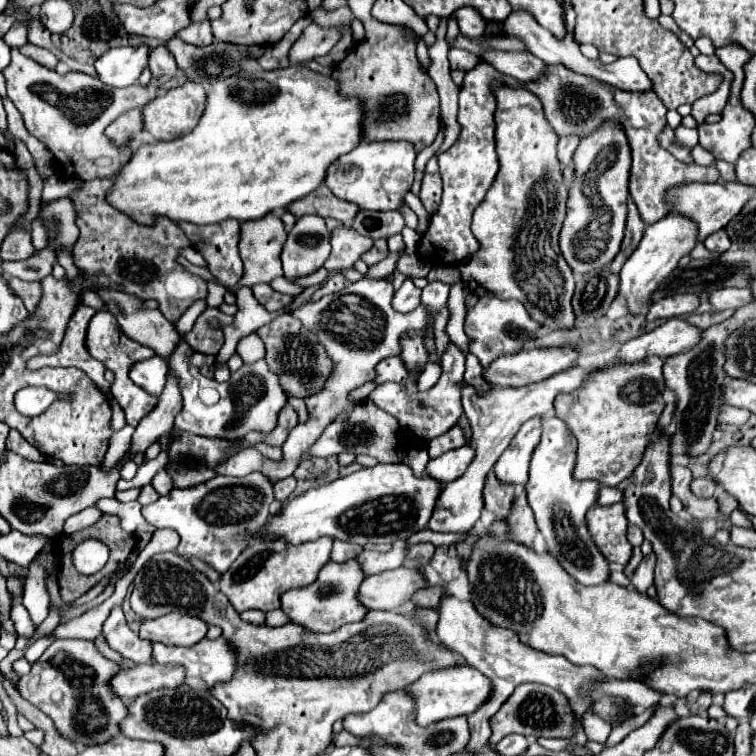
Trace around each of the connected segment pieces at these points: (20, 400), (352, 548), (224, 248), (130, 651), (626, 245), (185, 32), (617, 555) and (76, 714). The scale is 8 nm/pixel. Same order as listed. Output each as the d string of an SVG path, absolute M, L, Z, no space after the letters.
M23 388L15 394L15 406L25 416L37 416L43 410L47 410L47 406L53 400L65 400L65 398L69 398L69 396L51 392L47 388Z
M335 540L335 542L333 542L333 550L331 550L331 560L335 560L335 562L345 562L345 560L349 560L349 558L357 558L361 550L363 550L363 548L357 546L357 544L349 544L349 542L339 542L339 540Z
M223 220L219 224L195 226L195 224L179 224L195 250L203 254L207 260L209 272L223 282L223 286L233 286L239 282L243 274L243 264L239 258L239 238L241 224L239 220Z
M115 606L109 618L103 624L103 636L107 638L109 646L117 650L123 658L133 660L135 664L153 664L151 656L151 642L141 640L135 632L129 630L121 606Z
M629 200L629 216L627 216L627 228L625 228L625 238L623 238L623 244L621 244L621 250L619 254L615 256L615 260L611 262L611 270L615 274L619 274L621 266L625 264L627 256L631 256L631 252L637 248L641 236L643 236L643 230L645 230L645 224L643 220L639 218L639 212L635 208L635 204Z
M199 22L199 24L189 24L187 28L183 28L177 34L181 40L191 42L195 46L207 46L213 42L213 34L211 34L211 26L209 22Z
M591 506L587 512L587 526L593 542L611 564L625 566L631 558L633 546L627 540L625 506Z
M55 640L51 648L47 648L43 656L33 664L31 672L19 680L19 692L27 702L45 712L55 722L57 730L77 746L103 744L119 732L119 722L127 716L123 700L109 692L109 680L117 674L117 670L119 664L107 660L91 640Z

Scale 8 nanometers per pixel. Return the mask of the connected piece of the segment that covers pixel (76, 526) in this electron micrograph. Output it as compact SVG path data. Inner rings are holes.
M95 506L91 508L85 508L83 512L77 512L75 516L71 516L67 522L65 522L65 534L73 534L77 530L83 530L83 528L89 528L91 524L99 522L103 516L103 512Z

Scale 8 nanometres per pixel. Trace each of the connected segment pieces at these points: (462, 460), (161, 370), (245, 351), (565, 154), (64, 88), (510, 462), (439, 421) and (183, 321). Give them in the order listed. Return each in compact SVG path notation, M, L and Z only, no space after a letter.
M461 446L457 450L445 452L443 456L437 456L433 460L429 460L427 464L427 474L435 476L435 480L439 480L441 484L453 482L457 480L469 466L469 462L473 460L473 448L471 446Z
M155 354L149 360L133 364L129 370L129 378L149 394L159 396L167 382L167 362L159 354Z
M249 334L247 338L243 338L237 346L237 352L239 352L239 356L243 358L245 364L253 364L253 362L257 362L259 358L265 356L263 342L259 340L257 334Z
M565 136L565 138L559 140L559 146L557 146L557 158L559 158L559 162L561 162L563 166L571 164L573 152L575 152L577 144L579 144L579 138L577 138L577 136Z
M11 48L11 62L3 74L7 80L7 96L21 112L29 134L41 140L51 150L55 160L59 160L59 164L77 180L113 178L139 146L156 142L147 130L142 129L123 147L115 146L115 142L103 132L119 114L127 112L129 108L143 108L147 102L151 102L157 96L157 84L111 88L99 78L79 72L59 76L55 70L49 70L23 56L19 48Z
M539 416L523 424L523 428L515 434L515 440L511 440L511 448L503 452L495 464L495 474L501 482L521 484L521 486L527 482L531 452L535 450L535 444L539 444L541 432L543 424Z
M449 342L443 356L441 356L441 366L443 366L443 374L441 374L439 382L435 384L435 388L431 388L427 392L411 394L411 392L407 392L407 386L401 386L395 382L385 382L385 384L379 384L371 394L371 400L375 402L375 406L389 412L391 416L395 416L399 420L403 432L409 438L427 442L435 436L441 436L443 432L453 428L457 424L459 416L463 414L461 394L459 394L459 386L463 382L463 372L465 372L463 350L457 344Z
M197 302L195 306L191 306L177 322L175 322L175 328L177 328L177 334L183 338L183 332L189 332L195 324L195 320L199 318L199 314L205 310L205 302Z

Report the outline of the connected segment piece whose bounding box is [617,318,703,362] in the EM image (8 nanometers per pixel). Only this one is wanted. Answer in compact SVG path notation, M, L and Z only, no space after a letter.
M671 318L657 326L655 330L629 340L621 352L617 354L623 362L637 362L645 356L675 356L681 352L689 352L699 344L703 330L695 328L683 318Z

